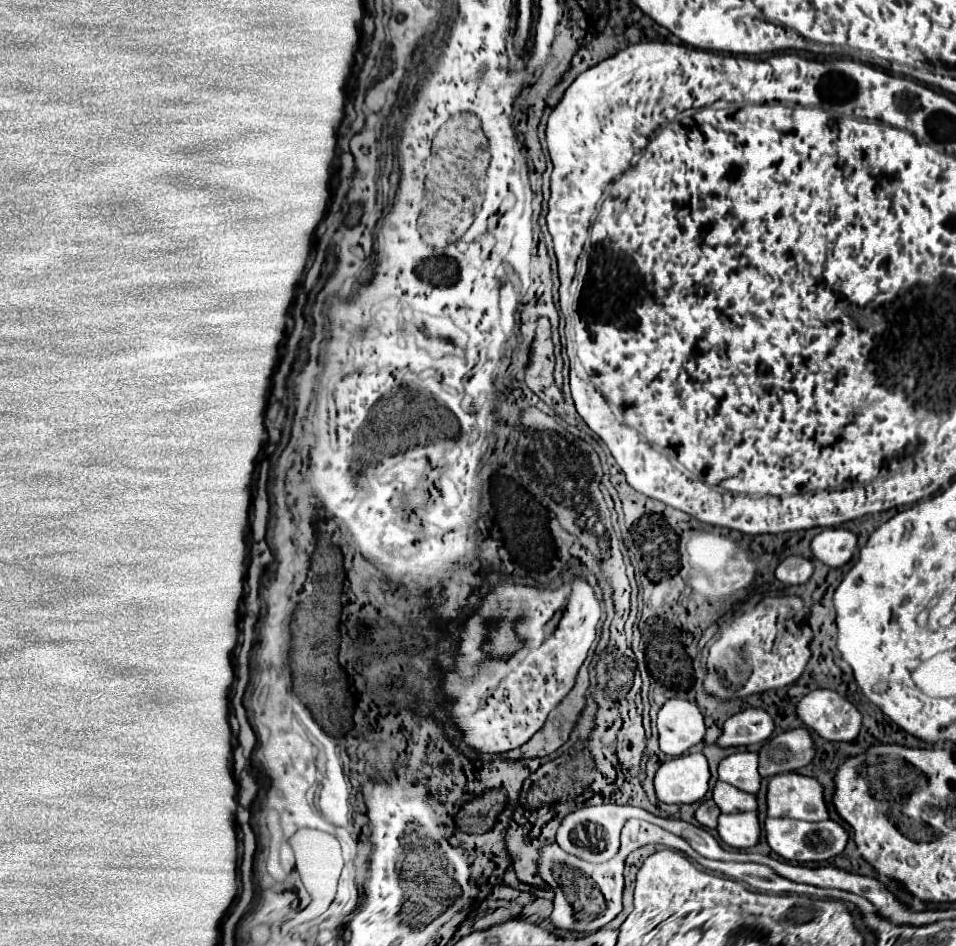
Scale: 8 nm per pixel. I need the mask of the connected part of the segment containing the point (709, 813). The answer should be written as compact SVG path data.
M709 798L709 800L703 800L701 806L695 810L695 820L697 820L703 828L707 828L707 830L715 830L715 826L717 826L717 816L719 816L719 814L721 814L721 812L717 810L715 802Z

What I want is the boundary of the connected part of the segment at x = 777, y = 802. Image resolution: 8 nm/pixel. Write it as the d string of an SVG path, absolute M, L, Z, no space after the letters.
M779 774L767 784L767 816L805 822L827 820L823 788L815 778L801 774Z

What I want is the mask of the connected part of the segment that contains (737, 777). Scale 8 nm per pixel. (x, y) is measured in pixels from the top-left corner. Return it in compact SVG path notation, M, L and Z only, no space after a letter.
M737 752L727 756L719 764L719 780L729 782L731 786L755 794L761 784L761 776L757 772L757 754L755 752Z

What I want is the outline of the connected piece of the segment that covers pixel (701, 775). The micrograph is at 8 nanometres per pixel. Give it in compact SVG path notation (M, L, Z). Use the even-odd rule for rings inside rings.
M683 754L659 766L653 778L655 796L663 804L693 804L709 790L707 758L699 754Z

